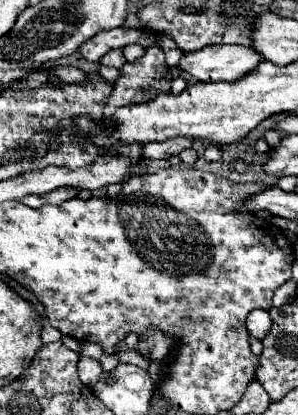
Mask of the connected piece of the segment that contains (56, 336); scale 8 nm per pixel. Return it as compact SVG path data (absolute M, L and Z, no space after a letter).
M47 322L43 324L43 328L41 328L41 340L43 340L43 344L51 344L51 342L57 342L57 340L61 340L61 332L59 330L55 330L53 326L49 326Z

